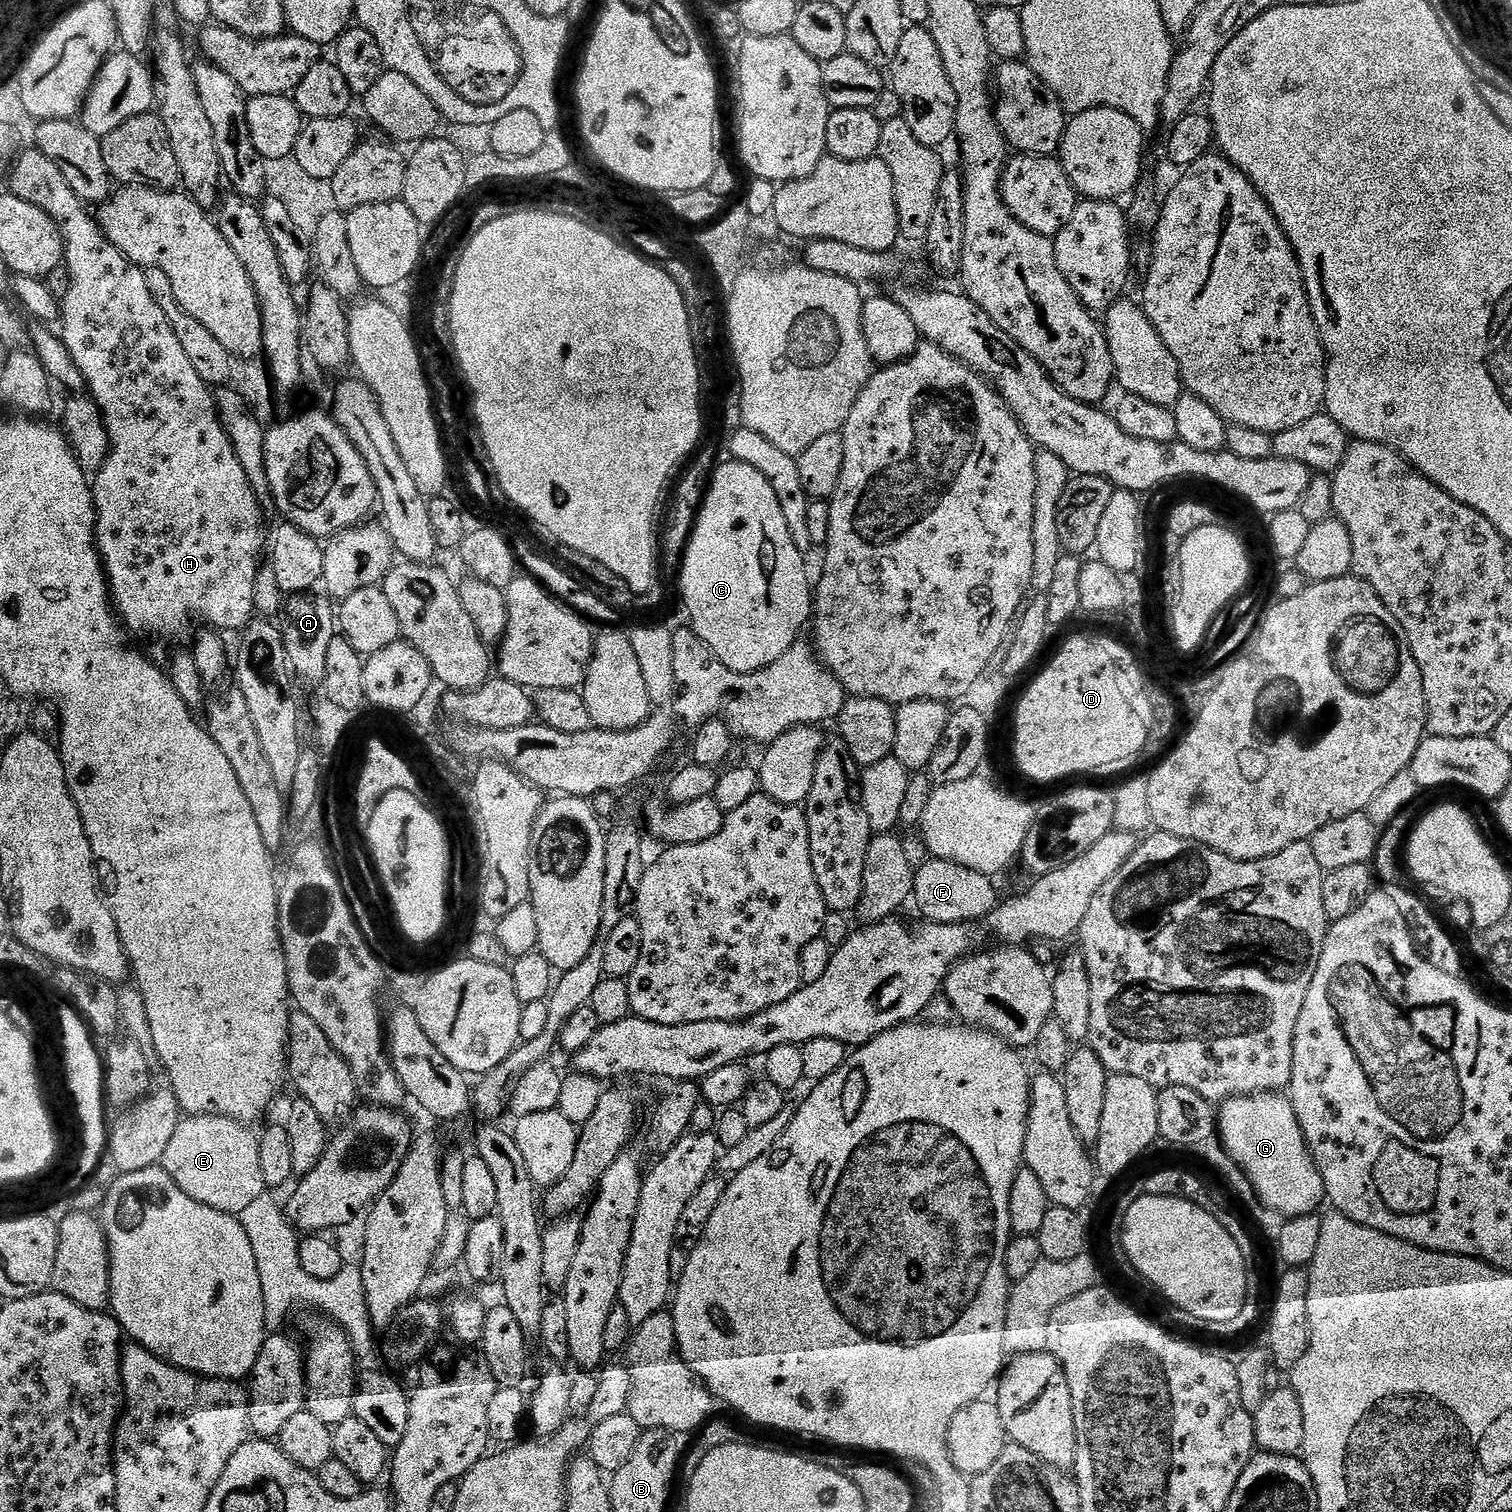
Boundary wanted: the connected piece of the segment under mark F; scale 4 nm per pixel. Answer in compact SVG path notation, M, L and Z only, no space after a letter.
M929 858L921 867L915 869L916 881L912 884L912 896L914 904L920 907L920 912L925 921L933 924L971 924L973 922L983 921L989 914L995 910L998 903L996 888L991 879L981 875L980 872L970 870L961 864L955 864L949 860L937 860Z

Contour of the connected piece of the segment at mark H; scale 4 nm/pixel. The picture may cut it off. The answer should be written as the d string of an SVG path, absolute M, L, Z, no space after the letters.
M87 207L72 212L59 221L64 239L64 261L70 274L70 294L62 301L62 339L66 350L74 358L78 370L83 374L91 399L95 400L108 431L108 461L100 467L91 481L92 500L96 503L96 546L108 578L112 603L127 631L141 632L144 636L157 636L160 640L180 640L188 631L191 633L192 620L204 620L205 625L217 630L237 628L243 630L257 615L254 600L254 584L260 570L262 557L266 552L266 532L264 536L264 512L260 509L262 500L251 488L250 479L238 460L235 448L220 423L218 405L213 389L194 370L194 362L184 349L182 336L172 329L162 305L156 301L152 288L148 285L145 269L125 258L124 253L112 243L107 232L87 212Z

